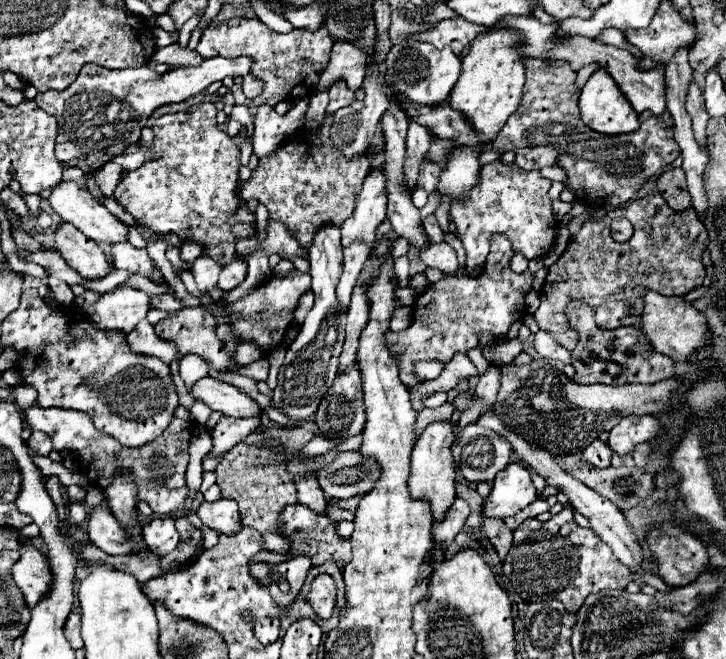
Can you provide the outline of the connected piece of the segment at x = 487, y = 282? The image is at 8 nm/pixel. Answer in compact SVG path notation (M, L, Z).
M495 235L491 239L491 253L485 263L485 271L479 277L455 277L447 275L437 283L431 283L425 293L415 299L413 321L405 331L387 333L389 347L397 353L399 361L399 377L403 385L413 387L419 379L413 373L415 361L431 361L439 359L449 363L453 353L467 353L477 347L477 335L489 331L493 335L505 335L511 325L525 315L525 295L531 291L533 273L515 273L509 267L513 249L511 243Z

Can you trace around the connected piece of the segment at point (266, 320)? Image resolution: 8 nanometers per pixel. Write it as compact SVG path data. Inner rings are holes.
M293 269L287 277L273 277L269 279L265 285L249 291L245 297L241 297L235 303L227 303L221 301L217 303L219 307L215 311L211 311L217 317L217 335L223 339L227 333L233 333L239 337L239 341L255 341L259 347L263 349L273 349L275 345L281 343L285 329L291 325L293 321L293 311L299 303L299 297L305 295L307 291L311 291L311 277L309 273L301 273L297 269ZM233 315L253 315L253 317L245 317L245 319L237 319L233 321Z

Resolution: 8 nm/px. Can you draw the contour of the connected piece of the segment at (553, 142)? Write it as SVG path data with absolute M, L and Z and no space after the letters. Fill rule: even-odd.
M523 59L527 81L523 87L523 97L519 109L509 117L507 125L499 131L497 139L489 145L483 145L487 151L505 149L517 153L517 165L525 171L543 169L545 165L559 165L569 175L569 187L575 197L591 207L613 209L623 207L627 201L633 201L641 185L659 173L663 167L671 165L679 157L679 145L673 139L673 119L665 111L663 115L653 115L649 111L641 113L641 127L627 135L601 135L597 131L589 131L579 117L579 91L575 87L575 71L567 61L539 61L539 59Z

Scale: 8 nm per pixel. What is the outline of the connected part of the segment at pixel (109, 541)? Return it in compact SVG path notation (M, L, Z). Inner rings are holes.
M97 505L89 513L87 533L91 543L109 555L129 555L133 553L133 541L127 539L125 529L113 517L109 505Z

